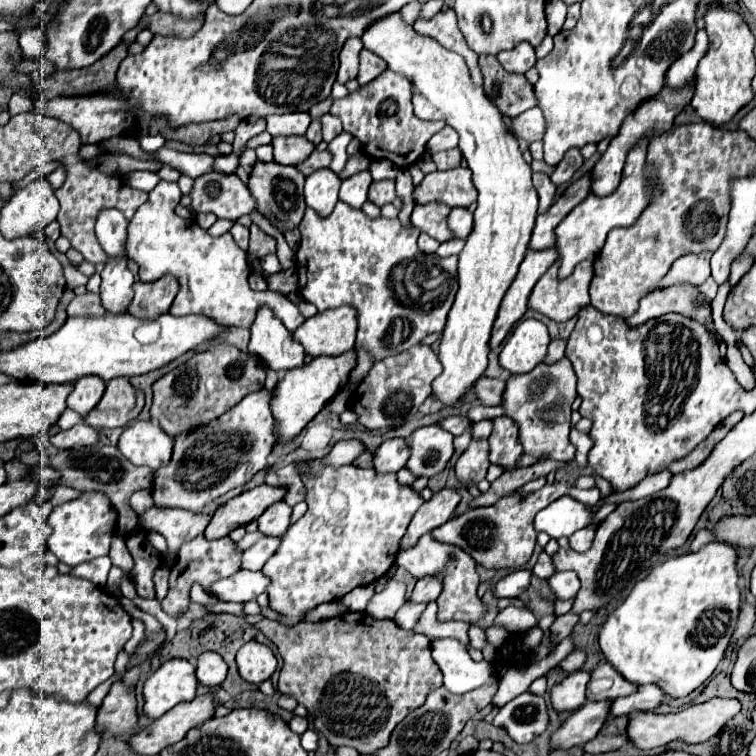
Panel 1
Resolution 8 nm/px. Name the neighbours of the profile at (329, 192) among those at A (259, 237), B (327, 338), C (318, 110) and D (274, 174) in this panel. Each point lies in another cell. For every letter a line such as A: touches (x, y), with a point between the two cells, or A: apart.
A: apart
B: apart
C: apart
D: touches (303, 193)

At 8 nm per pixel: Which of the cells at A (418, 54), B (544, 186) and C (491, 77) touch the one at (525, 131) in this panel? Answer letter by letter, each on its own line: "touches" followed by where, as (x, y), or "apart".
A: touches (513, 132)
B: apart
C: touches (524, 111)

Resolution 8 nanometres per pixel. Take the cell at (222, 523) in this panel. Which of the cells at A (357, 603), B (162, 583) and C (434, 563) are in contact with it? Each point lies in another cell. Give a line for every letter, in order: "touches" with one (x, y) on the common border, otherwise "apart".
A: apart
B: apart
C: apart

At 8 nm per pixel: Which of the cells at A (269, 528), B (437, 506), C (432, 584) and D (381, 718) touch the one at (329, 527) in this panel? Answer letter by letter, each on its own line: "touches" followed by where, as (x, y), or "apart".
A: touches (285, 532)
B: touches (408, 524)
C: apart
D: touches (287, 627)

